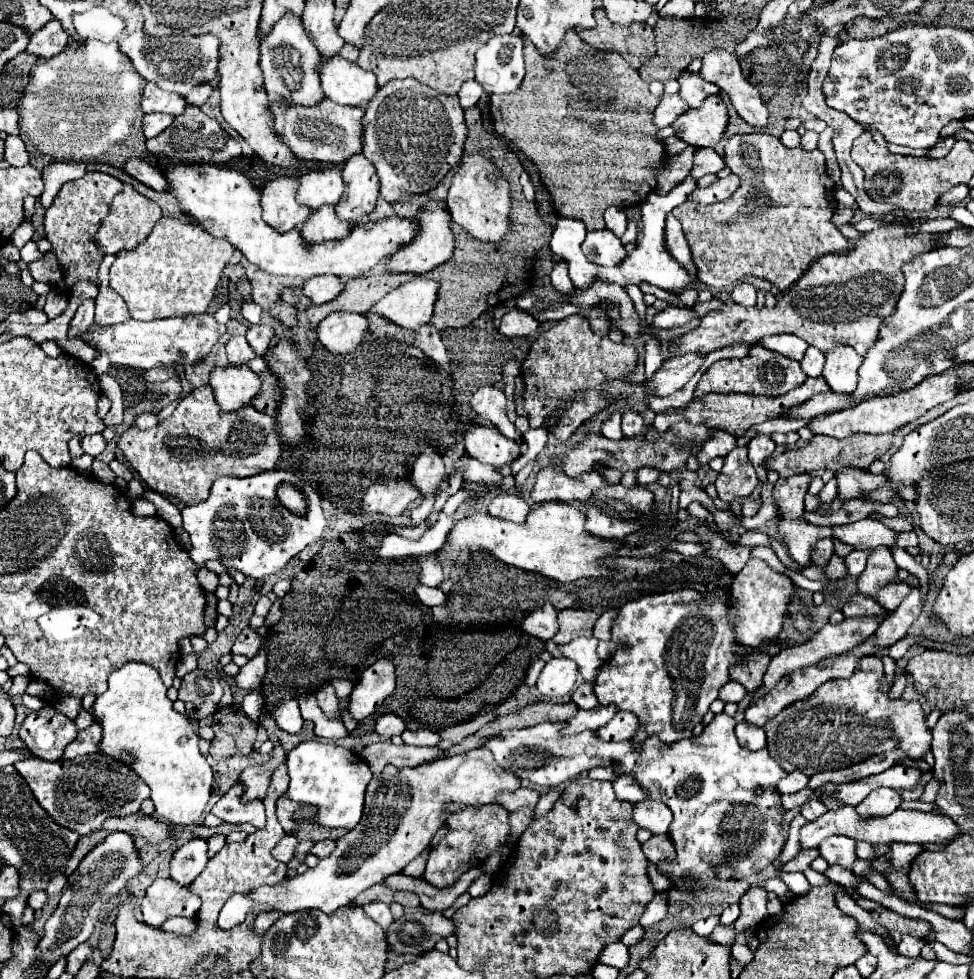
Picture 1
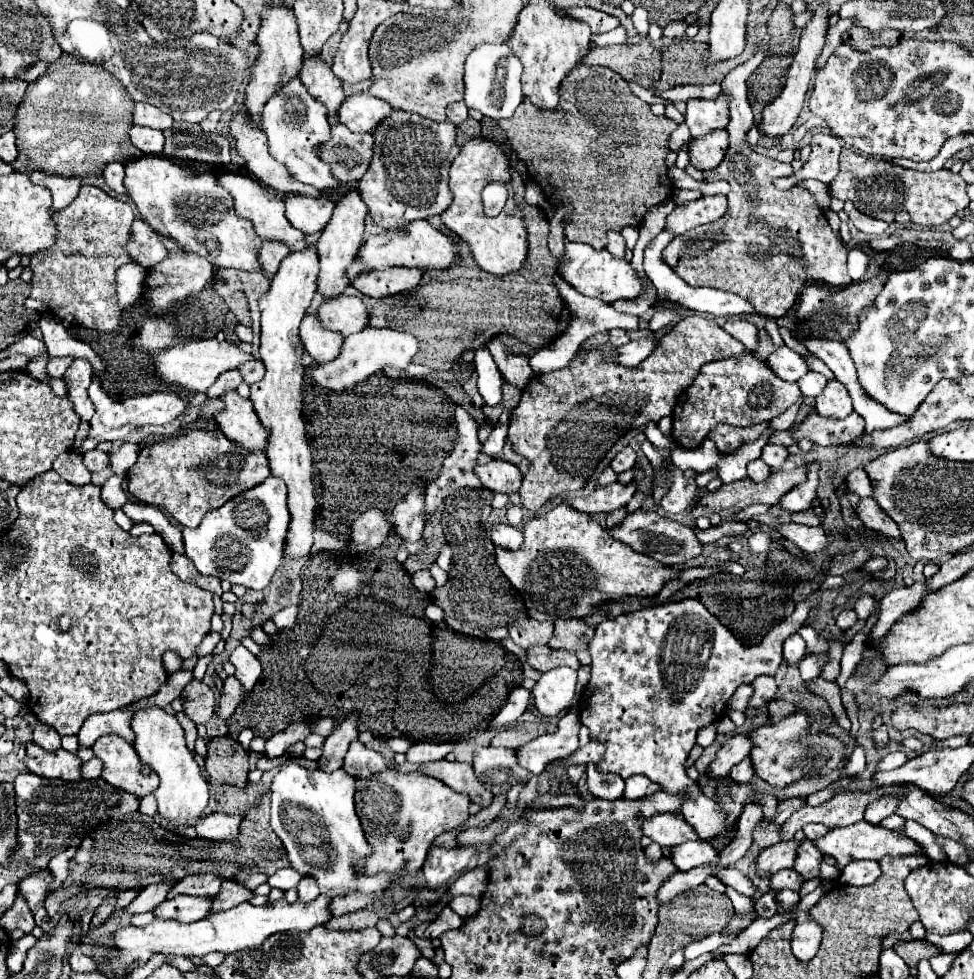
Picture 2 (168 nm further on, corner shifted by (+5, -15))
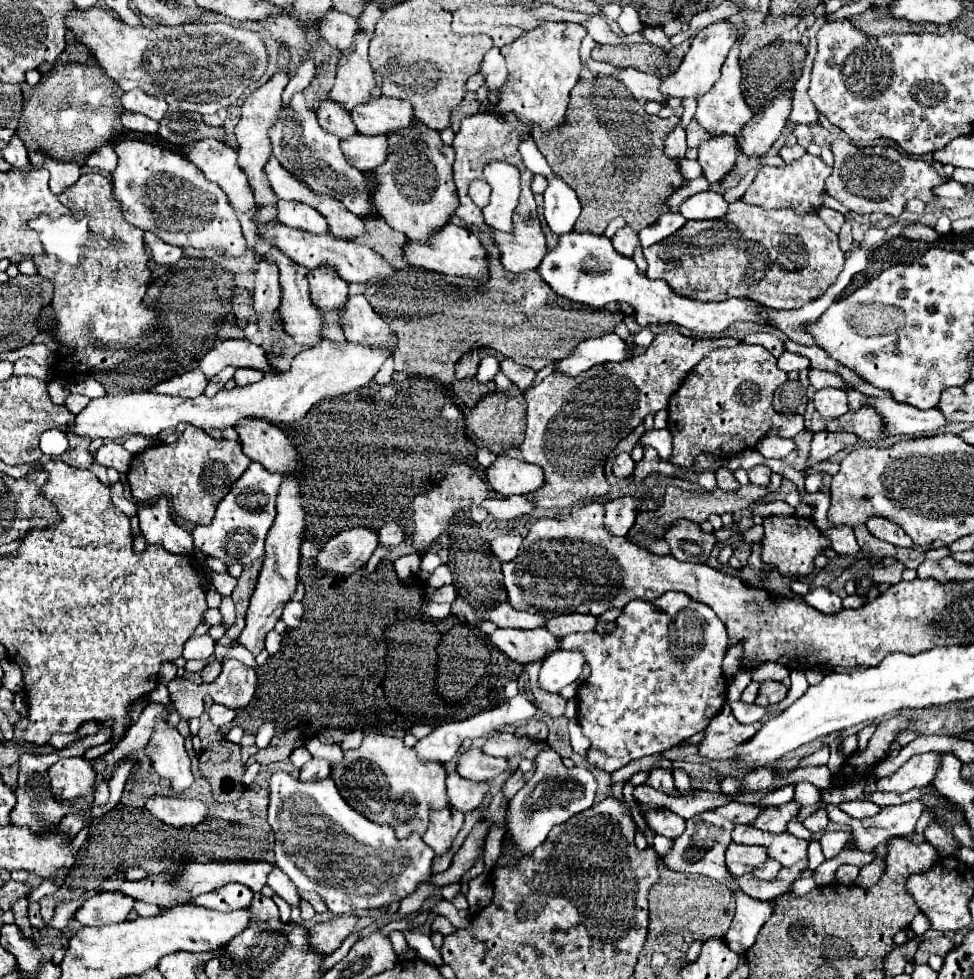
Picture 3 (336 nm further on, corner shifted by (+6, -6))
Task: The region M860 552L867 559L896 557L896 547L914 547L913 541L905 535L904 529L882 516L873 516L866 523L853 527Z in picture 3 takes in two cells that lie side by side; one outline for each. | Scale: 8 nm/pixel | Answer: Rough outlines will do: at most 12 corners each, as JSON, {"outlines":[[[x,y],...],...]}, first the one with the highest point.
{"outlines":[[[870,517],[866,526],[881,541],[910,549],[913,541],[888,518]],[[866,523],[855,525],[867,559],[896,557],[896,546],[872,536]]]}

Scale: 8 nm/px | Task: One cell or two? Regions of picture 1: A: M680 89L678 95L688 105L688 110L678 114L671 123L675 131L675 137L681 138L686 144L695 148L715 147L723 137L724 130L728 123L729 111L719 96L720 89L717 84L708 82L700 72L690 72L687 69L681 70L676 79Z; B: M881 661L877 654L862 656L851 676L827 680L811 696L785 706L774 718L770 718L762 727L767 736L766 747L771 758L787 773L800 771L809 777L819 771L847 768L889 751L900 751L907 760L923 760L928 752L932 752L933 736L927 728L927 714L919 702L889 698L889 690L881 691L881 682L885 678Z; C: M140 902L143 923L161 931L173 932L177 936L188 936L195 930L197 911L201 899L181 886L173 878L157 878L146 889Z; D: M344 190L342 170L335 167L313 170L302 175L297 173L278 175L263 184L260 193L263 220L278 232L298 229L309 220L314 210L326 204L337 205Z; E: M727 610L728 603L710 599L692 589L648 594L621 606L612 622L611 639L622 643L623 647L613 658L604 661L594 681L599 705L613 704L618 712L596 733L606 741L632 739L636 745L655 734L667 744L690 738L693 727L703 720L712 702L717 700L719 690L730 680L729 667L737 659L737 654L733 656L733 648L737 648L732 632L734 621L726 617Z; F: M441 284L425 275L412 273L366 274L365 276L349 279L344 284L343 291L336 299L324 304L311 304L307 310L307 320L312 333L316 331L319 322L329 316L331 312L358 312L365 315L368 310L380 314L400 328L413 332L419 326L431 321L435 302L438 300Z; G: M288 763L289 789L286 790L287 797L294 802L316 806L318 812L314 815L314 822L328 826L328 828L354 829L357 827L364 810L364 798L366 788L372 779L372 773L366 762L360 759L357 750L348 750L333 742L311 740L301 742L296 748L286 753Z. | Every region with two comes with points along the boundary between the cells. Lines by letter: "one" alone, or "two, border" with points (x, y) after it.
A: two, border (718, 95), (710, 94), (698, 107), (690, 107), (688, 109)
B: one
C: two, border (193, 918), (175, 915), (169, 917), (159, 928)
D: two, border (300, 175), (296, 199), (300, 203), (308, 205), (313, 211)
E: two, border (618, 711), (620, 709), (631, 711), (642, 724), (632, 739)
F: two, border (413, 276), (391, 289), (370, 309)
G: one

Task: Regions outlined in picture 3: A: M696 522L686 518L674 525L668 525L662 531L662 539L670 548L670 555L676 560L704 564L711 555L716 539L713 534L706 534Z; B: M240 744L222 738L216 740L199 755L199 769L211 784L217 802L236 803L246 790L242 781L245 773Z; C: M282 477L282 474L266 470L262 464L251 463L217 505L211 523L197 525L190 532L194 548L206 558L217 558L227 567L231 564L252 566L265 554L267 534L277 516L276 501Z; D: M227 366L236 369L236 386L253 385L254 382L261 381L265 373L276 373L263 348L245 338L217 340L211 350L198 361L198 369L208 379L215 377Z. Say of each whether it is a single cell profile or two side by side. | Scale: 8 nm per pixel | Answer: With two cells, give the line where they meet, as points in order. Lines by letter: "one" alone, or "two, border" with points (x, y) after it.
A: one
B: one
C: one
D: two, border (236, 369), (245, 366), (247, 368), (260, 369), (264, 373)

